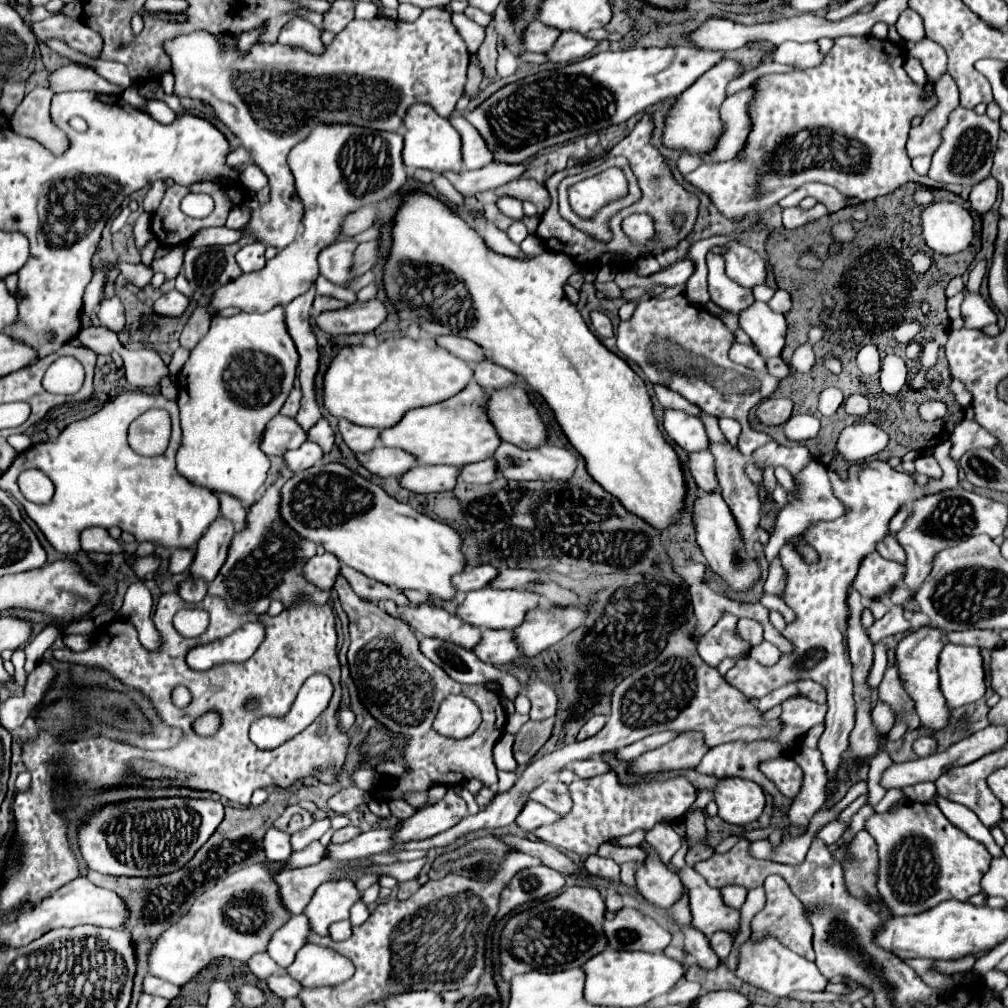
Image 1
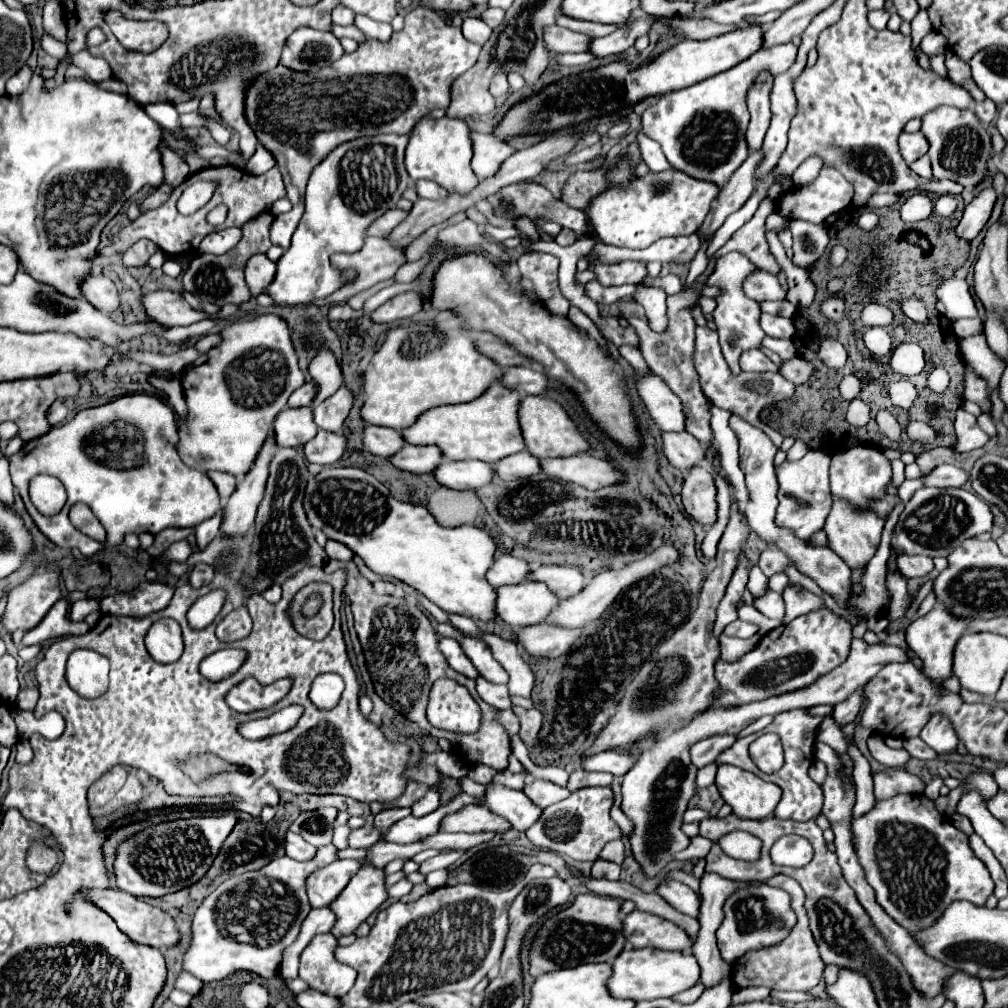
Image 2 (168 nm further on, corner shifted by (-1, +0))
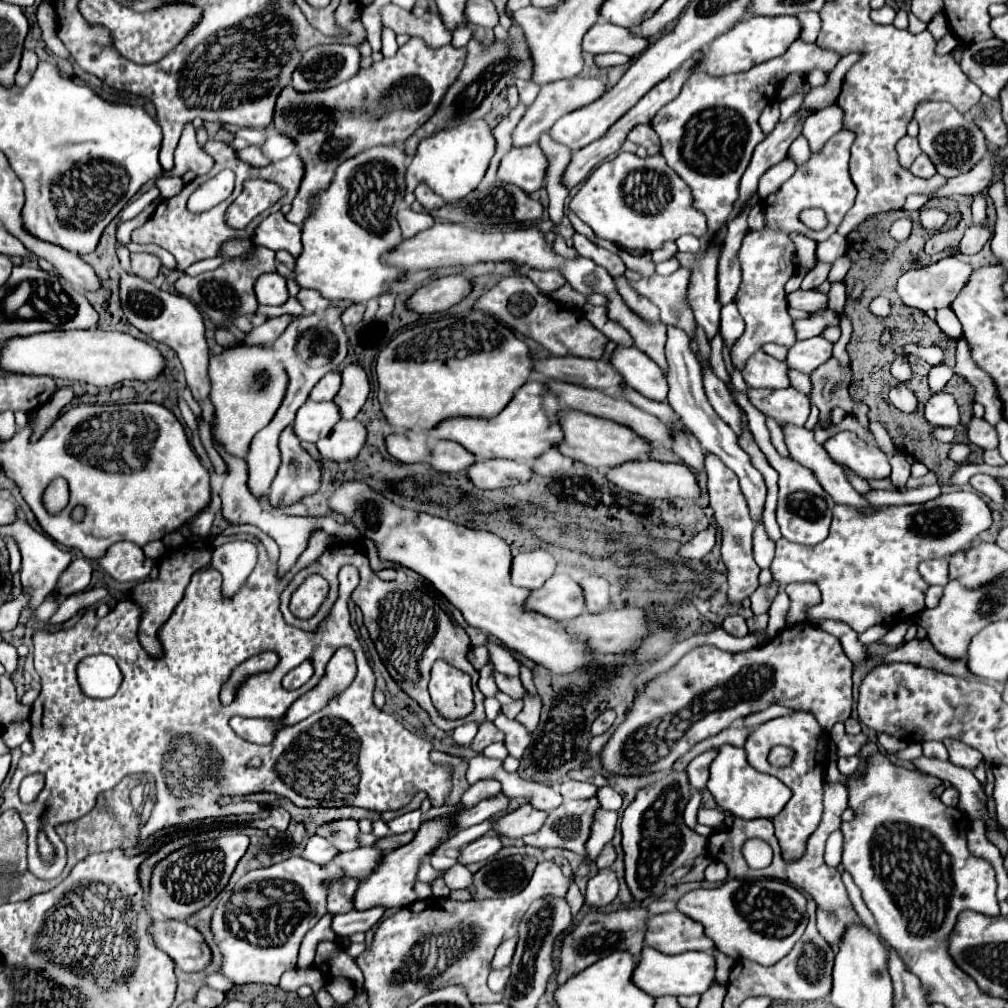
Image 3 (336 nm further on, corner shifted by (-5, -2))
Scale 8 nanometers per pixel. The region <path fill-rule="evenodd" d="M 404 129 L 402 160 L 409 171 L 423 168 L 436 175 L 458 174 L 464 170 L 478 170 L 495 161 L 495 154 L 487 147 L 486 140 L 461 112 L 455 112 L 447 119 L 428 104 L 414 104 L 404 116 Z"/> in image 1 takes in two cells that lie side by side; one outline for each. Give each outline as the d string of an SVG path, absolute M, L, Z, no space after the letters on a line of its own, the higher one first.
M428 104L410 106L404 116L404 148L402 160L409 171L423 168L436 175L451 172L458 174L464 171L461 135L451 125L449 119L439 116Z
M455 112L449 117L449 121L461 135L464 170L478 170L495 161L495 154L487 147L486 140L465 119L463 113Z

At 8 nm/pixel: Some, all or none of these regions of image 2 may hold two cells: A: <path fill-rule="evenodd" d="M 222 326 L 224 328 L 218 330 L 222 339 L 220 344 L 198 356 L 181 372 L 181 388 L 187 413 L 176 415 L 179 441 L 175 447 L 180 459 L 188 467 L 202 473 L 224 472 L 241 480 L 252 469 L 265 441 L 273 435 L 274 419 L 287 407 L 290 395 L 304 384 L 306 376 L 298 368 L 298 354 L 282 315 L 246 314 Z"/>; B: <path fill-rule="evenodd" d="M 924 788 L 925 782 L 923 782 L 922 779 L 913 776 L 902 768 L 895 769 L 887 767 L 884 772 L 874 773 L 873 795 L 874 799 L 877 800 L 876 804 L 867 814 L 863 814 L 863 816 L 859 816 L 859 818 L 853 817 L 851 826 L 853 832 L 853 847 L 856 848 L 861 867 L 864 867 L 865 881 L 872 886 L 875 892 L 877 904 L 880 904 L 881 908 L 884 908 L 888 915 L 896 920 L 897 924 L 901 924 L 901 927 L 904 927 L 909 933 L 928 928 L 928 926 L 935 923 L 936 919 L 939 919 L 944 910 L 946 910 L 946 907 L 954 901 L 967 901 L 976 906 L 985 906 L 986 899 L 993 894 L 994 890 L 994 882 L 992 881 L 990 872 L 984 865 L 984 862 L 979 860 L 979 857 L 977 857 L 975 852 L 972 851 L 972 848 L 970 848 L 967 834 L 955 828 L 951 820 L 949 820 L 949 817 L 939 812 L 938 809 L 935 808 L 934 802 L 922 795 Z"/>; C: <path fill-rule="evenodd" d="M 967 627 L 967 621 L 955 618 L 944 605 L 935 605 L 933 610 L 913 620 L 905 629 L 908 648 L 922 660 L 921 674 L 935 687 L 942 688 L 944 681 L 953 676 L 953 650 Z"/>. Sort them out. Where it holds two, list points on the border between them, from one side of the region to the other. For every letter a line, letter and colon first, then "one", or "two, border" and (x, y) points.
A: one
B: two, border (921, 795), (916, 793), (900, 793), (877, 801)
C: one

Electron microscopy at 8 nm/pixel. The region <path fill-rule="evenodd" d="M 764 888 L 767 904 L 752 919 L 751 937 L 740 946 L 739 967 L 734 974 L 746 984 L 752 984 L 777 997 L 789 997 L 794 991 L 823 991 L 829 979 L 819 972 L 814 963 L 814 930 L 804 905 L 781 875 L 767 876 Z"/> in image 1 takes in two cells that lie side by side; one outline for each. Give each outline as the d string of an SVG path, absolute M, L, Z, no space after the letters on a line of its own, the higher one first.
M771 874L764 881L764 888L767 895L767 904L751 922L750 940L761 941L772 937L777 939L784 947L796 952L804 960L815 961L816 954L812 948L813 928L807 918L807 911L802 902L793 894L791 887L781 875Z
M772 937L761 941L748 939L740 946L738 960L739 967L734 974L739 979L777 997L789 997L794 991L821 992L829 981L819 972L814 961L804 960L804 957L792 952Z

